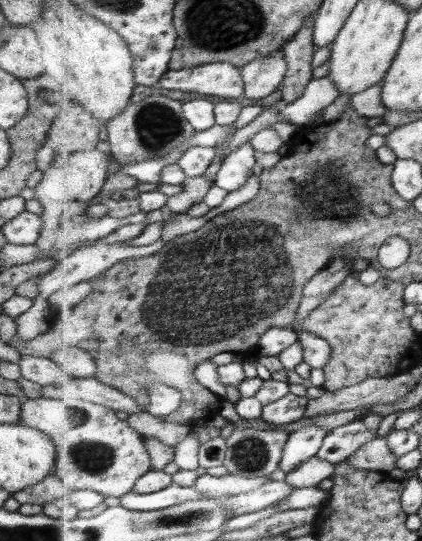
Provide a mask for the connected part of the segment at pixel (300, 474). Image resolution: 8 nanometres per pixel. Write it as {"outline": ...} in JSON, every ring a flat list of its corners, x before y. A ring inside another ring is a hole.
{"outline":[[317,456,309,458,304,464,298,465,292,472,285,475,283,481,294,488,317,487,321,479,330,479,335,466,328,461,322,461]]}

